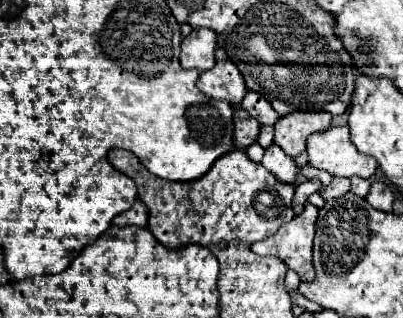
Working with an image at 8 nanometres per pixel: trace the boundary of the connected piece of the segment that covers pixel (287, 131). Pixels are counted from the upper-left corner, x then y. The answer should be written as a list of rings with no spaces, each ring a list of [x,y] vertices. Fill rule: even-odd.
[[[295,111],[285,117],[279,117],[275,123],[275,145],[279,145],[287,155],[297,157],[305,151],[307,137],[317,131],[331,127],[329,113],[305,113]]]

